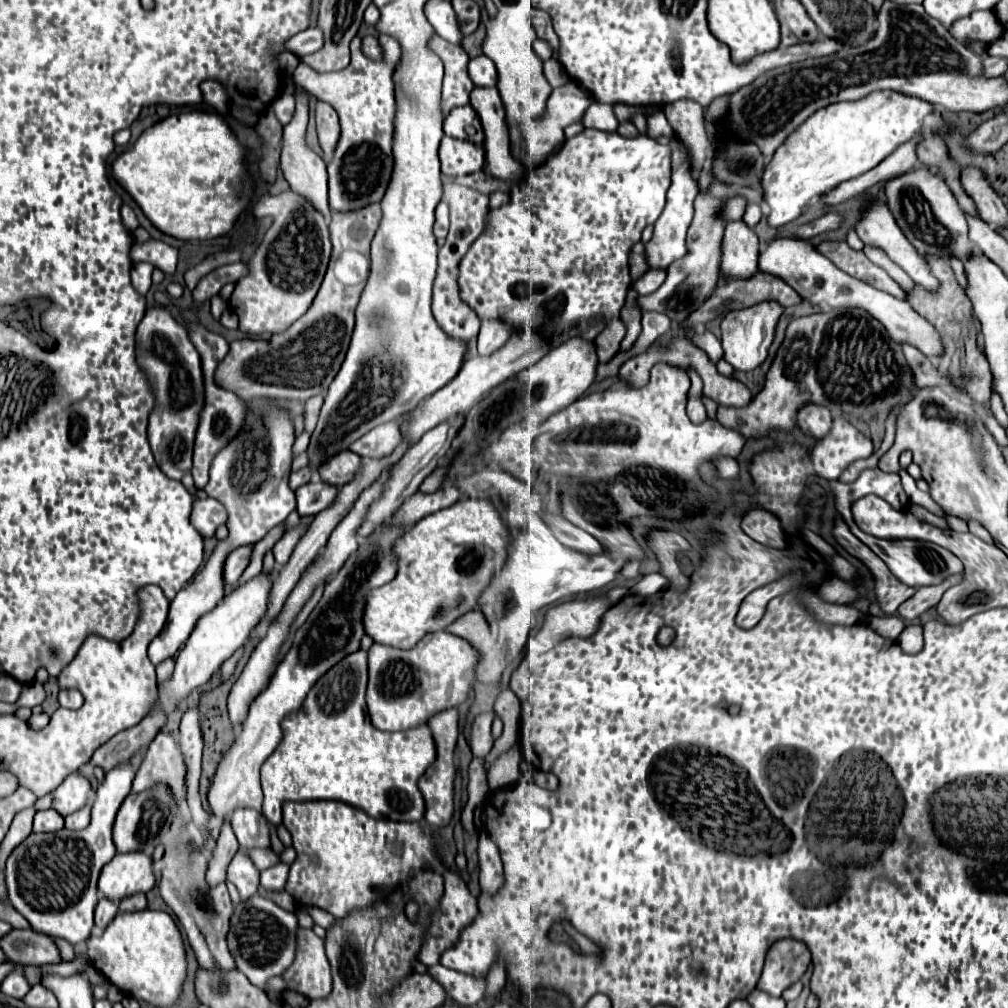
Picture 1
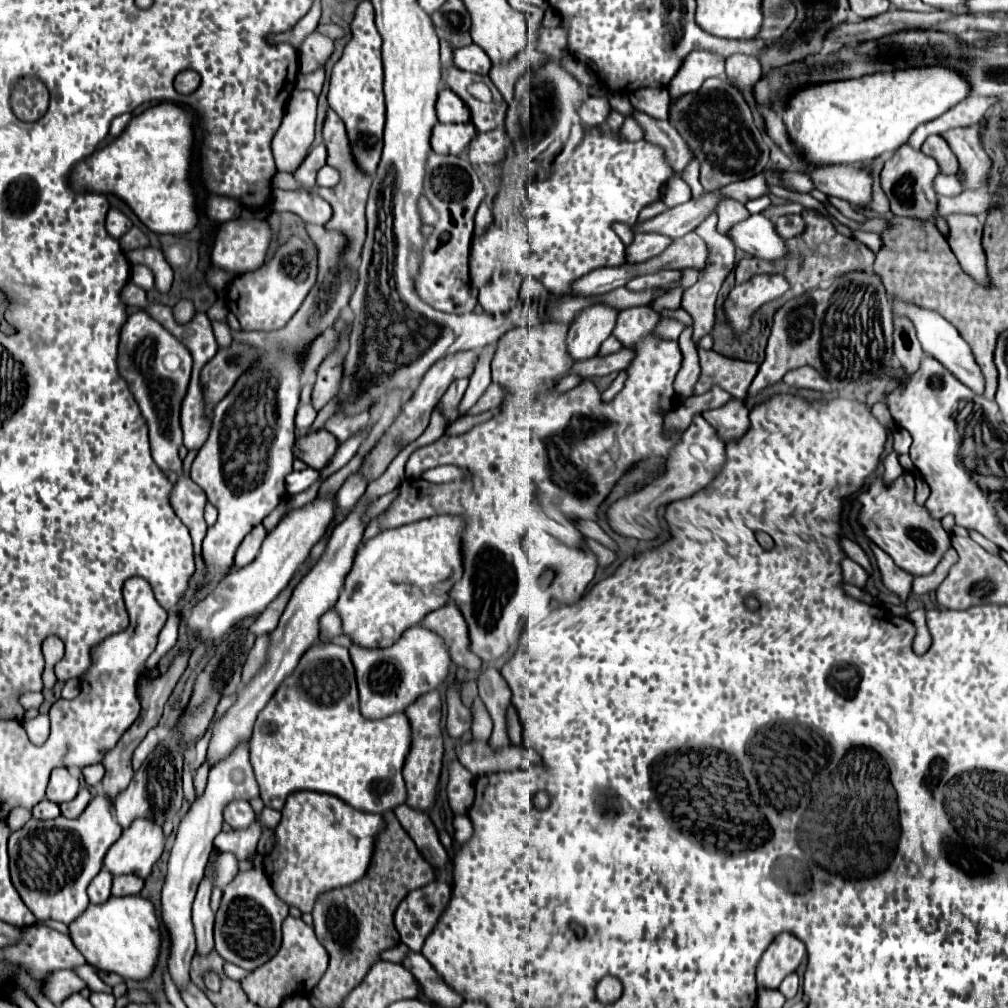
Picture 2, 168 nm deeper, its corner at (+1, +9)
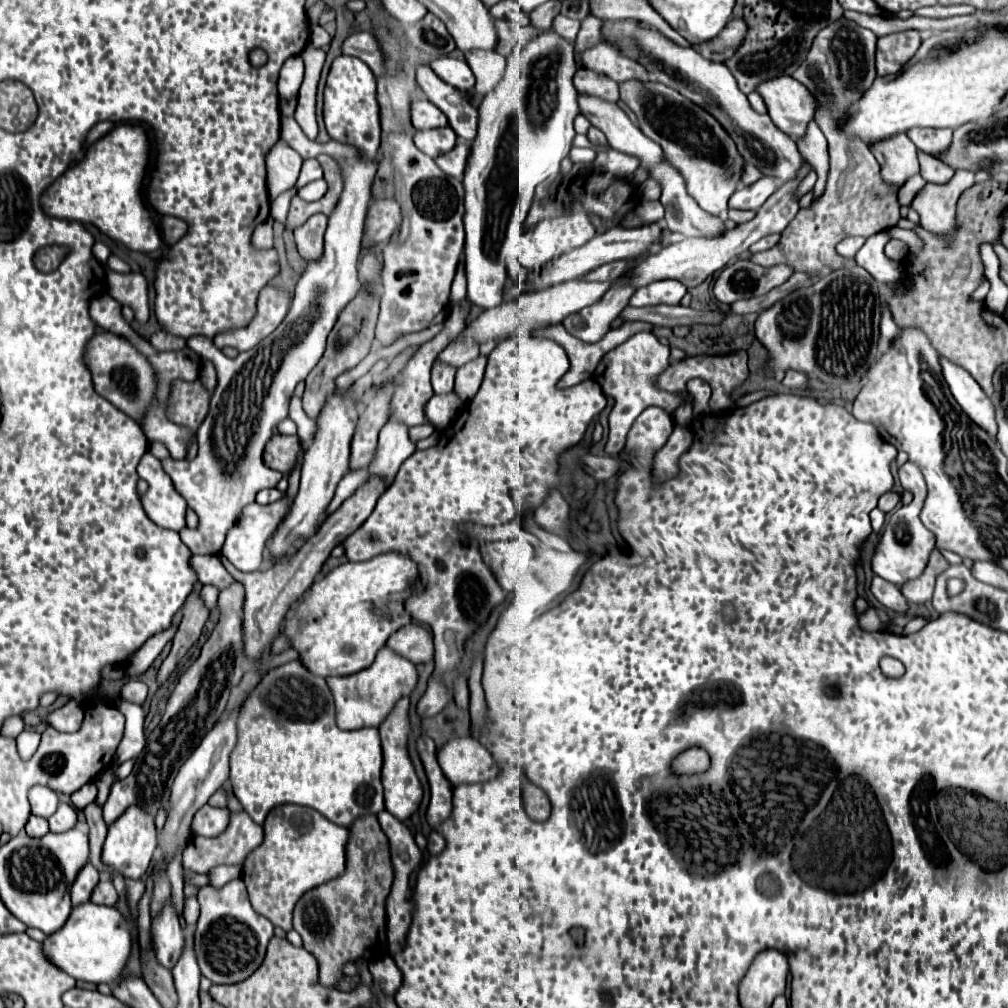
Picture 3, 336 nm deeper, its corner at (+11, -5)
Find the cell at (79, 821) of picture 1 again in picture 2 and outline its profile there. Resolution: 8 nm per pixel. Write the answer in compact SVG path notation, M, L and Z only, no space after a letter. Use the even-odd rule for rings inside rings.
M82 788L74 800L70 800L66 804L60 804L62 816L66 816L66 818L78 818L84 812L84 808L88 806L90 798L92 798L92 794L88 792L88 788Z

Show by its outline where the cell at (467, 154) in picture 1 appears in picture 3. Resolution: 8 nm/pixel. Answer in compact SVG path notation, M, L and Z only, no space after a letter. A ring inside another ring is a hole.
M450 126L432 128L432 130L418 130L414 134L414 144L426 156L436 158L436 156L442 156L442 154L450 152L450 148L454 148L456 134L452 132Z

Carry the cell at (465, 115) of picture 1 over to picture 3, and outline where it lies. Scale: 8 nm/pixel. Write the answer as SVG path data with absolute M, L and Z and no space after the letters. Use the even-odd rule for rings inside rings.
M422 98L422 100L412 102L412 126L416 130L424 130L424 128L438 128L438 126L448 126L448 124L436 106L430 104L426 98Z

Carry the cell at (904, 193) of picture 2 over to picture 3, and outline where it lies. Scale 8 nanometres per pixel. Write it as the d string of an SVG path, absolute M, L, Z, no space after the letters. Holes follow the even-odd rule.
M896 134L870 144L872 154L882 166L882 178L888 184L902 186L912 174L920 172L916 148L906 134Z

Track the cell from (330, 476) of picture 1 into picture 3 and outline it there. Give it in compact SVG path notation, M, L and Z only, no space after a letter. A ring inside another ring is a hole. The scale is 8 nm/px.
M274 434L264 448L264 464L288 476L292 466L300 460L300 454L302 454L302 446L296 436Z

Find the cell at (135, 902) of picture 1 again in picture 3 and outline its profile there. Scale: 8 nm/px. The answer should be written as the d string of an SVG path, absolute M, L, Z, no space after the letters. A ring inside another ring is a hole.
M102 878L102 880L96 884L96 888L94 888L92 896L90 896L90 902L94 902L94 904L104 904L104 906L114 906L116 900L118 900L116 888L114 888L112 880L108 880L108 878Z

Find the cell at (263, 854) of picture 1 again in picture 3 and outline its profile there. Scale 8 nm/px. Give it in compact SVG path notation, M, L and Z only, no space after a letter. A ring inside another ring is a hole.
M242 810L242 812L230 812L230 822L228 828L214 838L192 838L188 842L188 846L182 852L184 858L184 868L206 874L210 868L220 866L220 864L242 864L242 860L248 856L250 850L254 850L256 846L260 846L264 840L264 830L260 824L254 824L254 820L250 820L250 816Z

